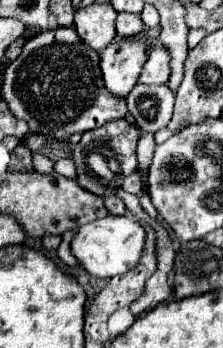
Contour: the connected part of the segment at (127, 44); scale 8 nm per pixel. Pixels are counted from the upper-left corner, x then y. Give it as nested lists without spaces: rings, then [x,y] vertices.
[[[118,39],[110,43],[100,55],[100,69],[106,89],[124,99],[138,83],[146,57],[148,51],[140,41]]]

